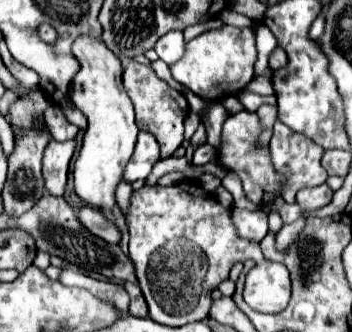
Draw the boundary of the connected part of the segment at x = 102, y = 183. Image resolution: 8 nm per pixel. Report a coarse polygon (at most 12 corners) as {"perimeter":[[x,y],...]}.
{"perimeter":[[77,37],[69,97],[89,121],[75,193],[107,215],[139,129],[123,69]]}

